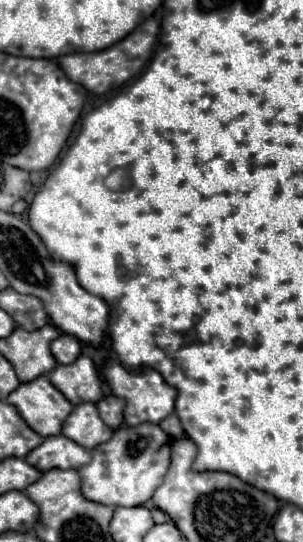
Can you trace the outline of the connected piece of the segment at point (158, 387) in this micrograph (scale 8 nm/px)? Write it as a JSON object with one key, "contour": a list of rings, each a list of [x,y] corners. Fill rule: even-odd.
{"contour":[[[105,358],[103,360],[103,374],[107,378],[111,392],[121,394],[119,398],[127,400],[129,408],[125,408],[125,422],[129,426],[137,426],[141,422],[161,422],[165,416],[169,416],[173,412],[177,390],[173,386],[169,386],[157,370],[141,368],[139,372],[129,372],[127,368],[123,368],[121,362],[117,362],[113,358]]]}

